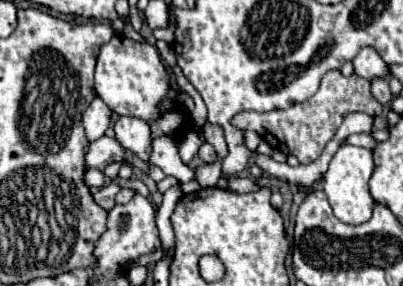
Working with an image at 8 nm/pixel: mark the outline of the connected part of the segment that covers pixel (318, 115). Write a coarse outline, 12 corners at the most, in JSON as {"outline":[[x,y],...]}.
{"outline":[[329,70],[309,100],[233,124],[309,164],[351,112],[379,116],[369,80]]}

